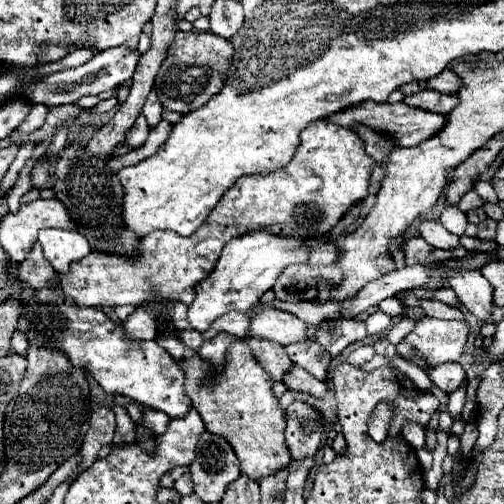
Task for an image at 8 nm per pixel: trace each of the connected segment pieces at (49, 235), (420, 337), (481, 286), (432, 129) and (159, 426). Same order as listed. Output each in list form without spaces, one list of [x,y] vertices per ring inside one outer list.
[[[41,230],[39,242],[43,246],[45,258],[51,262],[51,266],[57,272],[67,272],[69,264],[75,260],[81,260],[91,252],[89,242],[83,234],[71,232],[71,230]]]
[[[421,318],[413,332],[407,334],[399,344],[397,344],[397,354],[401,358],[405,358],[407,362],[417,364],[423,370],[431,370],[439,364],[445,362],[457,362],[463,354],[465,342],[469,336],[469,324],[467,322],[459,322],[459,320],[437,320],[437,318]]]
[[[479,270],[459,272],[459,276],[449,280],[449,286],[457,292],[457,298],[473,316],[483,322],[493,322],[493,288]]]
[[[365,102],[361,106],[347,108],[347,110],[339,112],[339,114],[335,114],[335,116],[331,116],[329,122],[335,122],[335,124],[345,126],[345,128],[351,128],[355,124],[365,124],[369,128],[389,132],[399,142],[399,146],[415,146],[415,144],[421,144],[423,140],[435,136],[435,132],[439,132],[439,128],[443,128],[447,118],[445,118],[445,114],[435,114],[435,112],[427,112],[427,110],[421,110],[421,108],[411,108],[411,106],[403,104],[403,102],[399,102],[399,104]]]
[[[145,408],[143,410],[143,418],[139,422],[141,426],[149,426],[149,430],[155,434],[155,436],[161,436],[165,430],[167,430],[167,424],[169,424],[169,416],[159,412],[159,410],[151,410],[151,408]]]

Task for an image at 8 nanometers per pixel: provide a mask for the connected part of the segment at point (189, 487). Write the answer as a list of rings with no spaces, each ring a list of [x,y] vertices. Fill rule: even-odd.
[[[189,474],[182,475],[174,484],[175,490],[181,494],[181,496],[189,496],[193,492],[193,482]]]

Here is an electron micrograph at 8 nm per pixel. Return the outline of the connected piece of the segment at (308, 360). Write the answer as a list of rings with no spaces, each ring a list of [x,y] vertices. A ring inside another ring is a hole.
[[[297,342],[297,344],[291,344],[291,346],[285,346],[285,350],[291,356],[293,364],[305,368],[317,380],[325,380],[331,356],[327,356],[327,352],[323,352],[321,344],[317,344],[317,342]]]

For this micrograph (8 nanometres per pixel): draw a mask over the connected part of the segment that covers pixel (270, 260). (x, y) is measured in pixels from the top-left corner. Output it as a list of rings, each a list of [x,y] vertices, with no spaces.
[[[253,230],[239,238],[233,238],[223,248],[215,270],[203,282],[197,284],[197,296],[189,304],[189,324],[197,332],[205,332],[215,318],[225,312],[239,310],[247,312],[253,308],[259,298],[273,288],[277,276],[289,264],[305,264],[309,260],[309,242],[299,240],[295,236],[279,236],[267,230]]]

